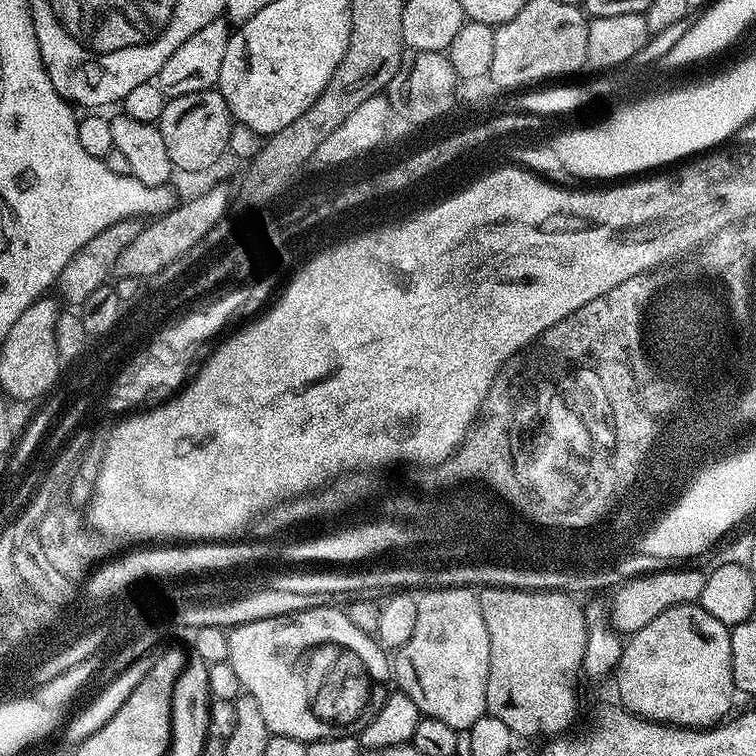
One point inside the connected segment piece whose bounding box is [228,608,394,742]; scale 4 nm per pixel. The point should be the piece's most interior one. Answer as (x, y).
(261, 654)

